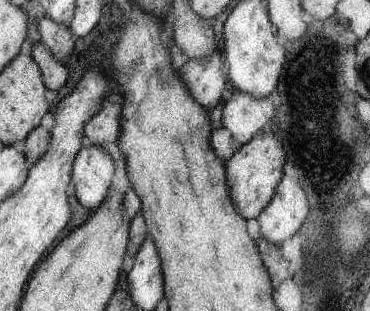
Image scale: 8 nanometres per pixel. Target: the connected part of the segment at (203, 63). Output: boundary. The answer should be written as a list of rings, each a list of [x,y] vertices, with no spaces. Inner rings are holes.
[[[216,48],[210,56],[201,60],[189,58],[180,71],[187,75],[186,85],[196,100],[213,110],[221,101],[228,81],[222,51]]]

